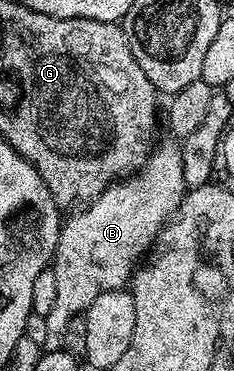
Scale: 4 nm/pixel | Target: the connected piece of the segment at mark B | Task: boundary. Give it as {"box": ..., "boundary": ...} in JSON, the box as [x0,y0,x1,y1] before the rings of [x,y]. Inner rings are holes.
{"box":[46,139,186,349],"boundary":[[[167,139],[168,140],[162,142],[160,140],[159,143],[151,149],[148,160],[140,168],[139,172],[135,175],[129,176],[127,179],[121,179],[116,183],[112,183],[99,197],[87,201],[87,203],[81,207],[84,208],[81,212],[76,212],[69,218],[69,220],[67,217],[67,219],[63,221],[60,229],[60,237],[58,238],[58,246],[56,247],[56,254],[50,265],[54,270],[54,279],[58,286],[58,291],[56,301],[54,301],[54,306],[50,309],[50,314],[46,316],[46,334],[48,335],[47,347],[49,349],[61,347],[64,335],[68,329],[68,323],[87,312],[88,307],[92,305],[94,298],[98,298],[100,292],[118,292],[129,287],[130,281],[134,275],[134,269],[145,259],[145,257],[147,257],[152,245],[155,244],[156,240],[159,238],[161,230],[164,229],[164,225],[176,215],[176,212],[180,208],[180,204],[184,200],[184,194],[186,191],[184,187],[184,179],[182,178],[182,154],[180,153],[180,144],[177,143],[175,139]]]}

